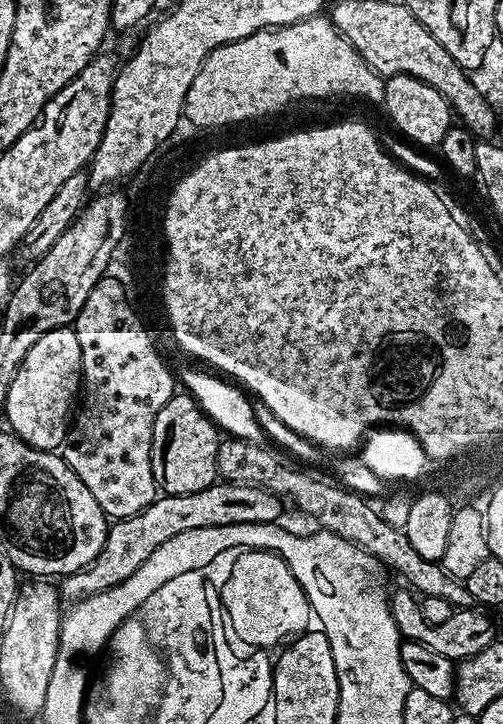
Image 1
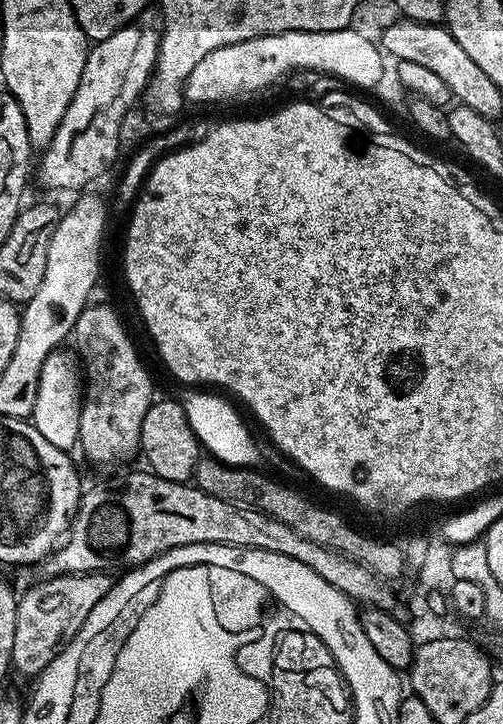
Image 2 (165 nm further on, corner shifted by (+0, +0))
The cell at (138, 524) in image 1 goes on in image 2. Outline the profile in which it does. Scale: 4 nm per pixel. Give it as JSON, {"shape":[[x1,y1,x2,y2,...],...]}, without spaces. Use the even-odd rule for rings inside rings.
{"shape":[[65,572,63,576,48,576,37,582,33,588,20,592,16,601,16,621,14,622,14,648,12,650,11,671,20,676,40,676,50,662,67,644,84,628,86,618,90,618,90,610,106,598,112,588,113,577,108,572]]}

